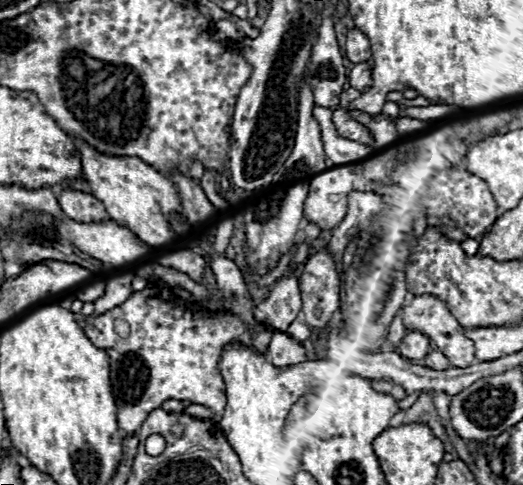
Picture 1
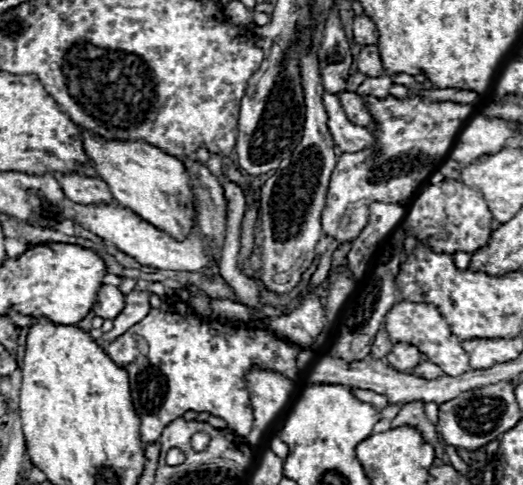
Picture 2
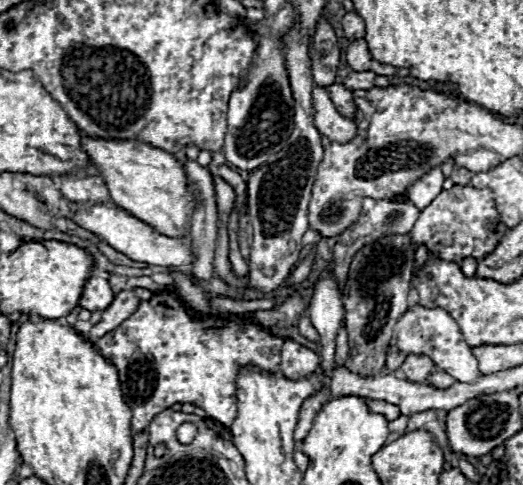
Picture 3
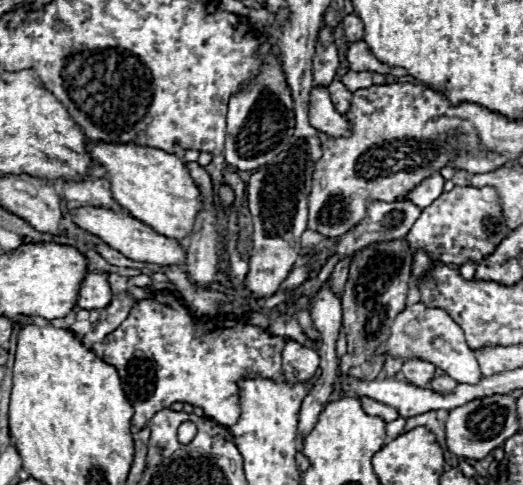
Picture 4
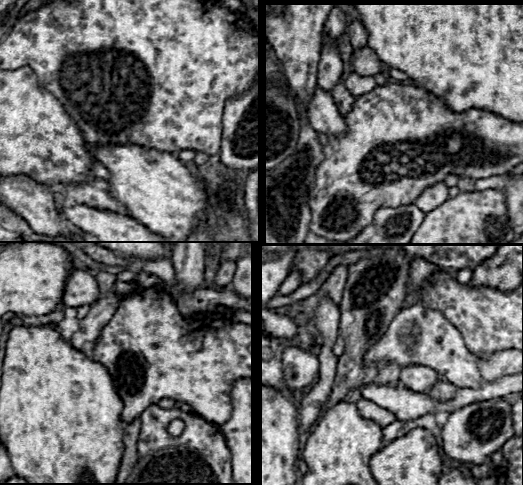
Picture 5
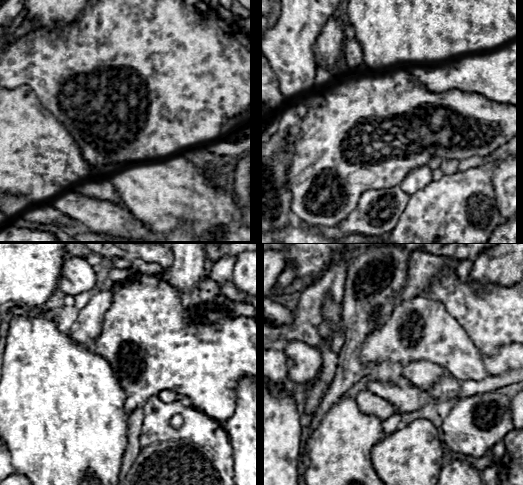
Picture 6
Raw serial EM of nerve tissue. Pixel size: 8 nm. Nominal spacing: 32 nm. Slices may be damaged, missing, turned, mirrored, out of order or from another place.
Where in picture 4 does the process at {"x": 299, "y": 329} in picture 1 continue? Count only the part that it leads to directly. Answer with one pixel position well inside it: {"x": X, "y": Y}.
{"x": 304, "y": 318}

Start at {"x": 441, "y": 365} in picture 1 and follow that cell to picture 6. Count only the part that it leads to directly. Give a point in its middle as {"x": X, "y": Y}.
{"x": 448, "y": 387}

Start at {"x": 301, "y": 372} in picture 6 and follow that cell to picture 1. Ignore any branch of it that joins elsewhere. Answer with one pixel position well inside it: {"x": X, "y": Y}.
{"x": 284, "y": 351}

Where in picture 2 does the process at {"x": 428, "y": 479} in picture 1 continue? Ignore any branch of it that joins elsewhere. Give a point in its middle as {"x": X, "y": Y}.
{"x": 396, "y": 463}

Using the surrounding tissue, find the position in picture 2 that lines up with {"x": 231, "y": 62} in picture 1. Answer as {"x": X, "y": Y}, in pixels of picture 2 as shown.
{"x": 239, "y": 48}

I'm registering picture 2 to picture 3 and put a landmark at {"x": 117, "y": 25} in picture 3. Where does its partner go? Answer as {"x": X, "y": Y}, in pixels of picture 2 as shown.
{"x": 123, "y": 28}

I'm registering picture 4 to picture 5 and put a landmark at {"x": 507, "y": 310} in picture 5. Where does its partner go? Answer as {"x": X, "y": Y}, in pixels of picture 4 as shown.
{"x": 509, "y": 307}

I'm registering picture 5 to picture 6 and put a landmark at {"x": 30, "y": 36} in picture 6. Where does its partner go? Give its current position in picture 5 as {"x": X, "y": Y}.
{"x": 32, "y": 17}

